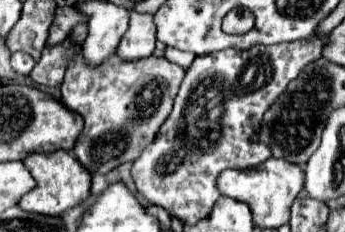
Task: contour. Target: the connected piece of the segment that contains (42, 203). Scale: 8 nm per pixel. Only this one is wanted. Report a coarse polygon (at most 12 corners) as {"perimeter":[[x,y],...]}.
{"perimeter":[[69,151],[23,163],[37,187],[23,211],[59,215],[89,197],[91,173]]}

